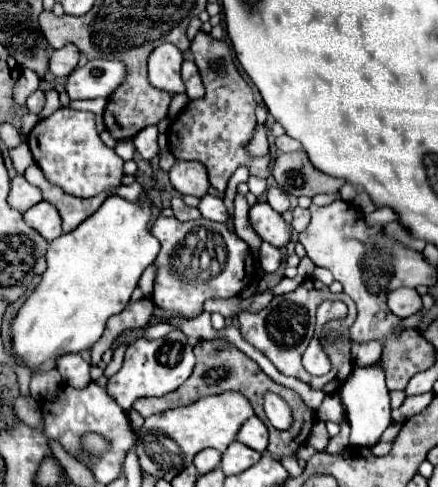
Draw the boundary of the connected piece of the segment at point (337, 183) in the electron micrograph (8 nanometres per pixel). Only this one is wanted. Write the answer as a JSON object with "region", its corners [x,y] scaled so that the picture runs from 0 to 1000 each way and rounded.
{"region":[[[694,308],[635,316],[621,345],[621,361],[653,398],[667,398],[676,407],[685,402],[712,407],[740,394],[772,394],[790,378],[790,370],[758,366],[717,345]]]}

